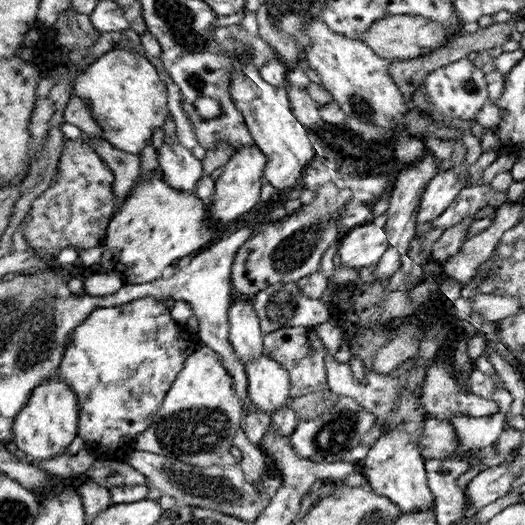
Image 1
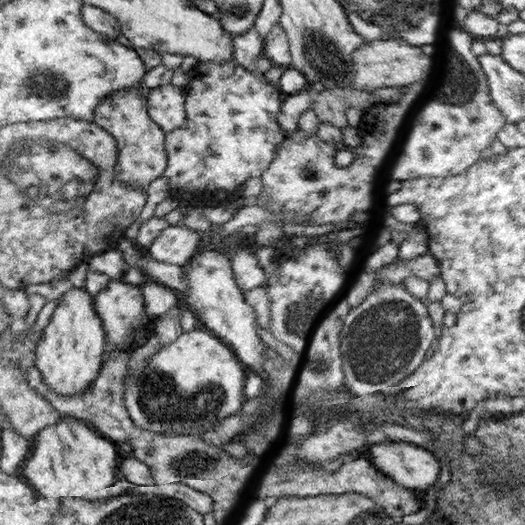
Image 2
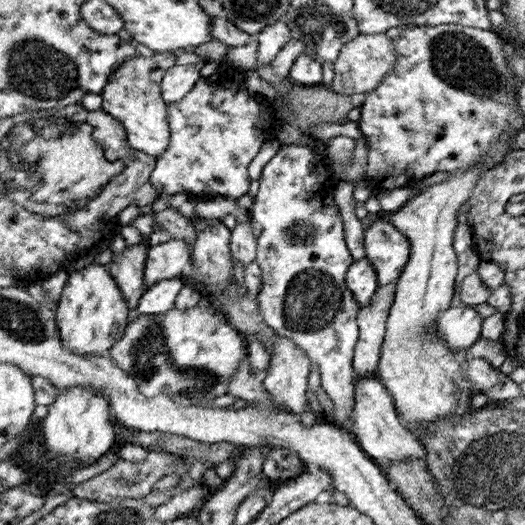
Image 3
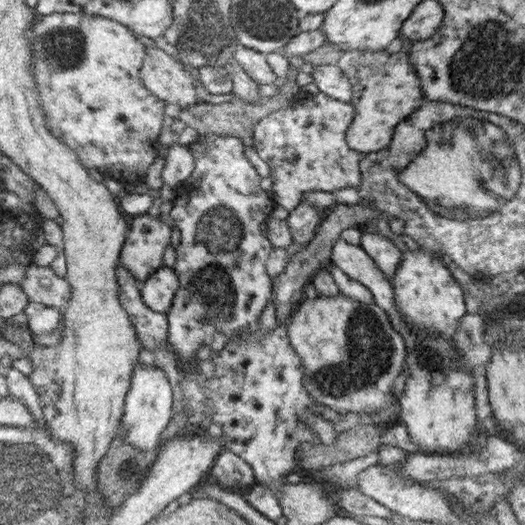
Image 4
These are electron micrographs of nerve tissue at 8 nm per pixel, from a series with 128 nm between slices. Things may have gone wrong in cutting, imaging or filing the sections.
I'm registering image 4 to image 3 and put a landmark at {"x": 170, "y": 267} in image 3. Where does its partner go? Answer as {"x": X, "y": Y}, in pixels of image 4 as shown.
{"x": 347, "y": 263}

